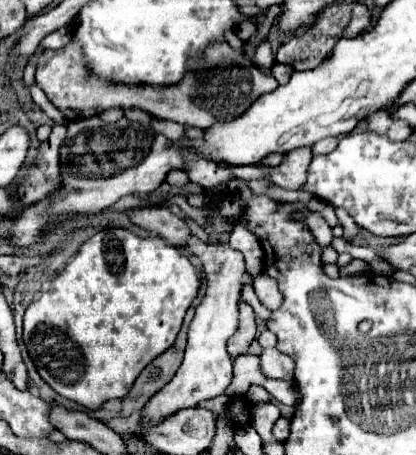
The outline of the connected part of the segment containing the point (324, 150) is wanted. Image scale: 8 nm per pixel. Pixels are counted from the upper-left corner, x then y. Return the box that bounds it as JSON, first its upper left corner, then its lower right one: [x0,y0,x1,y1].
[312,136,340,156]

